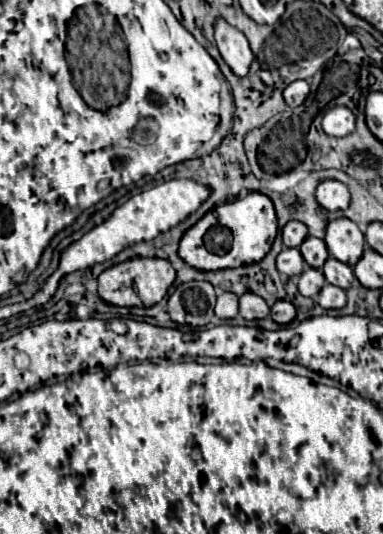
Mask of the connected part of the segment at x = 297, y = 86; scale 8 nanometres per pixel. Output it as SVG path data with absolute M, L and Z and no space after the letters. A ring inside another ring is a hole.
M292 81L284 89L284 101L288 107L298 107L298 103L304 103L308 93L310 93L310 87L306 81Z

